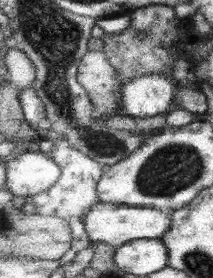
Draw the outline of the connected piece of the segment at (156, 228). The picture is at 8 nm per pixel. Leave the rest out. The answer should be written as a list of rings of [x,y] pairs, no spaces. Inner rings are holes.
[[[100,202],[98,205],[94,205],[93,209],[90,209],[90,213],[86,215],[85,224],[86,231],[90,234],[92,243],[104,242],[115,248],[124,245],[130,241],[136,241],[138,239],[162,239],[174,220],[171,211],[132,207],[132,206],[118,206],[113,203]]]

